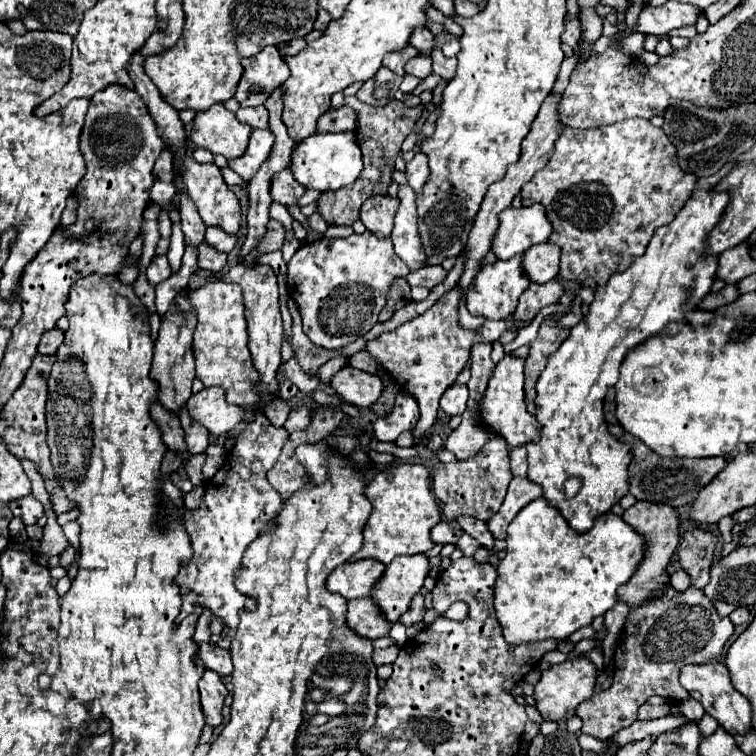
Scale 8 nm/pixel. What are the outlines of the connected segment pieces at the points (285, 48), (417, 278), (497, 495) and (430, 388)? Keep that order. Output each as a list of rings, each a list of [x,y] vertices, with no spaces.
[[[292,39],[290,43],[286,43],[286,45],[282,45],[280,47],[280,55],[296,55],[300,49],[304,49],[306,47],[306,41],[304,39]]]
[[[436,265],[436,267],[422,267],[420,271],[410,271],[408,277],[406,277],[406,281],[410,285],[420,285],[420,287],[432,289],[438,283],[442,283],[444,277],[446,277],[446,271],[440,265]]]
[[[492,435],[482,451],[468,461],[454,461],[454,463],[436,463],[432,467],[432,491],[436,499],[442,503],[442,511],[448,521],[456,521],[460,515],[470,515],[480,521],[488,521],[502,505],[508,483],[512,479],[510,461],[508,461],[508,447],[504,439]]]
[[[456,285],[452,291],[444,293],[434,307],[430,307],[424,315],[414,317],[412,321],[400,325],[398,329],[390,333],[382,333],[380,337],[368,341],[366,349],[368,353],[394,375],[396,383],[402,391],[408,391],[418,407],[420,407],[420,421],[412,429],[414,445],[420,445],[424,441],[424,435],[436,421],[438,413],[438,401],[446,387],[450,387],[464,365],[468,363],[468,351],[476,339],[486,339],[486,342],[497,341],[501,334],[507,330],[506,320],[486,320],[480,327],[480,335],[476,331],[462,331],[458,321],[458,309],[460,309],[460,285]]]

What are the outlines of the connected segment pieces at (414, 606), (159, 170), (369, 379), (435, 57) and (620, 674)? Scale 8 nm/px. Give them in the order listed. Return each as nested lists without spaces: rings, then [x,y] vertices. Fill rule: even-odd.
[[[418,593],[418,595],[412,599],[410,609],[400,617],[400,623],[404,623],[404,625],[408,627],[408,625],[414,625],[414,623],[422,621],[424,611],[426,611],[426,607],[424,607],[424,597]]]
[[[164,149],[153,168],[153,177],[155,180],[163,182],[172,182],[173,174],[173,154],[169,149]]]
[[[344,367],[340,369],[332,381],[330,387],[350,405],[368,409],[382,393],[382,381],[376,375],[352,369],[352,367]]]
[[[434,49],[434,51],[430,53],[430,57],[432,57],[432,69],[434,69],[434,73],[440,75],[442,79],[450,81],[452,75],[456,73],[456,57],[450,59],[450,57],[446,57],[440,49]]]
[[[672,587],[662,597],[634,609],[620,635],[614,655],[614,681],[610,689],[594,693],[592,699],[580,703],[576,715],[582,719],[582,733],[600,741],[608,741],[616,731],[636,721],[638,707],[652,695],[672,701],[688,699],[688,693],[678,681],[680,667],[686,663],[716,663],[724,653],[724,645],[734,633],[732,621],[720,619],[712,601],[700,589],[688,587],[678,593]]]

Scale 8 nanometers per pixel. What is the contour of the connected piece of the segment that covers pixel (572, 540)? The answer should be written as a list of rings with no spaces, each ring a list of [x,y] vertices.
[[[540,497],[540,499],[532,501],[532,503],[528,503],[528,505],[514,517],[514,521],[508,525],[506,543],[508,543],[508,545],[506,545],[506,555],[504,555],[504,559],[500,559],[500,563],[498,563],[498,567],[496,567],[498,579],[496,579],[496,583],[494,583],[494,611],[496,611],[498,623],[502,625],[502,633],[504,633],[506,643],[510,643],[510,645],[522,645],[522,643],[534,643],[534,641],[542,641],[542,639],[550,639],[550,637],[554,637],[554,639],[558,639],[558,641],[568,639],[576,629],[586,627],[586,625],[592,623],[594,617],[604,615],[604,613],[616,603],[616,591],[618,591],[618,587],[630,581],[630,577],[634,575],[640,559],[644,557],[646,539],[644,539],[640,533],[636,533],[628,523],[624,523],[622,517],[618,517],[618,515],[614,515],[614,513],[600,515],[590,531],[578,535],[576,531],[572,531],[572,529],[568,527],[568,523],[564,521],[564,517],[560,515],[558,509],[550,507],[550,505]]]

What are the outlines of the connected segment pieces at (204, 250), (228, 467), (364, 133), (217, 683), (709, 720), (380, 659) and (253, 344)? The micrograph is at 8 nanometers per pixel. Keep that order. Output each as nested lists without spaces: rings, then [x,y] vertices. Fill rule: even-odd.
[[[202,243],[198,247],[198,267],[200,269],[208,269],[212,273],[220,273],[226,265],[226,253],[220,253],[216,249],[212,249],[210,245]]]
[[[256,411],[254,421],[236,435],[226,465],[206,483],[206,495],[200,509],[184,513],[184,525],[194,555],[188,569],[178,577],[182,595],[180,619],[184,609],[200,605],[210,609],[212,615],[224,623],[224,629],[234,629],[240,609],[254,611],[256,603],[236,591],[234,571],[240,569],[240,559],[246,547],[276,525],[276,515],[284,505],[280,495],[266,481],[266,473],[276,463],[286,439],[288,431],[284,427],[272,427],[266,415]]]
[[[356,95],[346,97],[346,105],[350,105],[356,115],[358,115],[358,125],[356,125],[356,139],[362,149],[362,159],[364,159],[364,169],[356,183],[352,187],[342,187],[338,191],[326,191],[318,197],[316,201],[316,213],[322,215],[322,219],[328,225],[352,225],[358,219],[360,205],[372,197],[386,193],[386,187],[392,183],[392,171],[394,171],[394,161],[400,153],[402,141],[406,135],[412,131],[416,121],[420,119],[424,105],[416,107],[406,107],[402,101],[392,101],[386,107],[372,107],[362,101],[358,101]]]
[[[208,669],[204,671],[198,685],[200,685],[200,701],[204,707],[206,723],[210,727],[218,727],[222,723],[222,707],[224,707],[224,697],[228,695],[228,691],[222,685],[220,677]]]
[[[704,715],[704,717],[698,721],[698,727],[700,727],[700,735],[702,735],[702,737],[708,737],[708,735],[712,735],[712,733],[718,729],[718,721],[716,721],[714,717],[710,717],[710,715]]]
[[[396,645],[390,646],[385,649],[374,649],[372,660],[378,667],[384,664],[392,664],[398,657],[400,649]]]
[[[236,265],[220,279],[226,283],[238,283],[242,287],[244,315],[246,315],[246,323],[248,323],[248,349],[250,349],[256,371],[260,371],[260,395],[264,395],[264,391],[268,391],[268,395],[274,395],[278,391],[276,371],[280,367],[280,347],[282,347],[282,339],[284,339],[276,275],[270,265],[256,265],[254,269]]]

